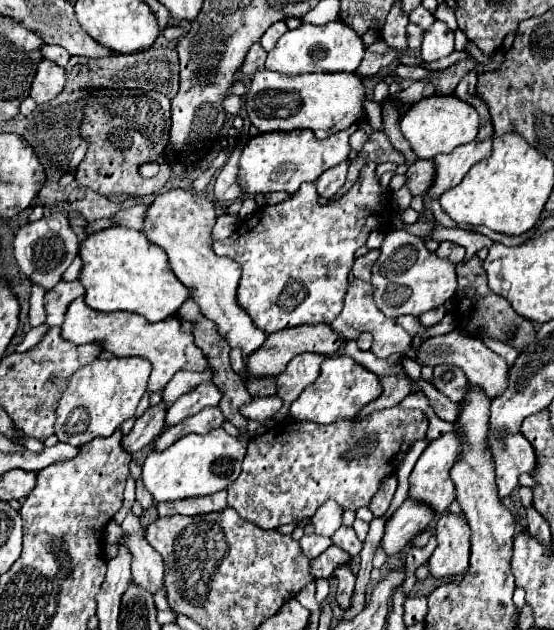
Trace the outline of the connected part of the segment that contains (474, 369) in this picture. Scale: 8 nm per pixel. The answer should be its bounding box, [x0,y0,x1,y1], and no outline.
[414,329,508,399]

